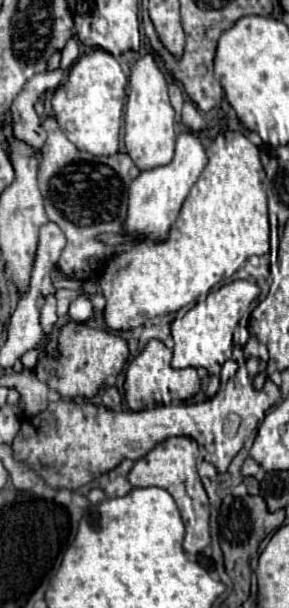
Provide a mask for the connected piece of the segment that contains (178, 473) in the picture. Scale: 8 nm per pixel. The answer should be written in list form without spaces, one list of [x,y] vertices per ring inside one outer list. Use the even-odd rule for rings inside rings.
[[[169,438],[157,444],[151,452],[135,462],[129,472],[129,482],[133,486],[159,486],[165,488],[177,502],[183,522],[185,522],[185,542],[183,548],[189,554],[199,554],[209,544],[209,500],[197,474],[197,442],[193,438]]]

